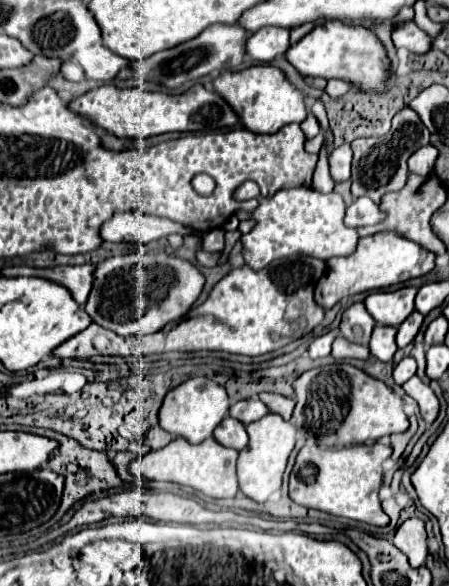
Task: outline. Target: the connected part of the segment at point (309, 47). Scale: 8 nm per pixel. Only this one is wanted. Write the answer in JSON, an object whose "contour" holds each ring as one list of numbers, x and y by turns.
{"contour":[[339,19,315,25,315,29,297,45,289,47,285,57,301,75,341,79,363,93,387,93,391,87,391,59,387,57,387,51,373,29,363,25,349,25,347,21]]}

